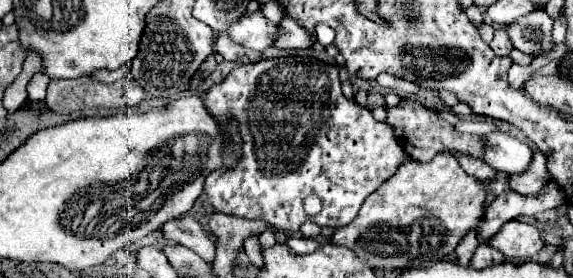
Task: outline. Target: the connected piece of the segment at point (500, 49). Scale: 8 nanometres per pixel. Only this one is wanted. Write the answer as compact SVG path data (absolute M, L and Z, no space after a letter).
M497 28L495 30L495 38L491 40L491 50L497 54L497 56L505 56L505 54L509 54L511 50L513 50L513 44L509 42L509 38L507 38L507 34L505 34L505 30L503 28Z

